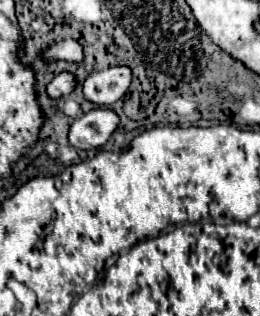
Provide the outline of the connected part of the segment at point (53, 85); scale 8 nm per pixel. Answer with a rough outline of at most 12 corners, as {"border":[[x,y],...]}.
{"border":[[58,74],[46,84],[48,98],[72,92],[72,74]]}

